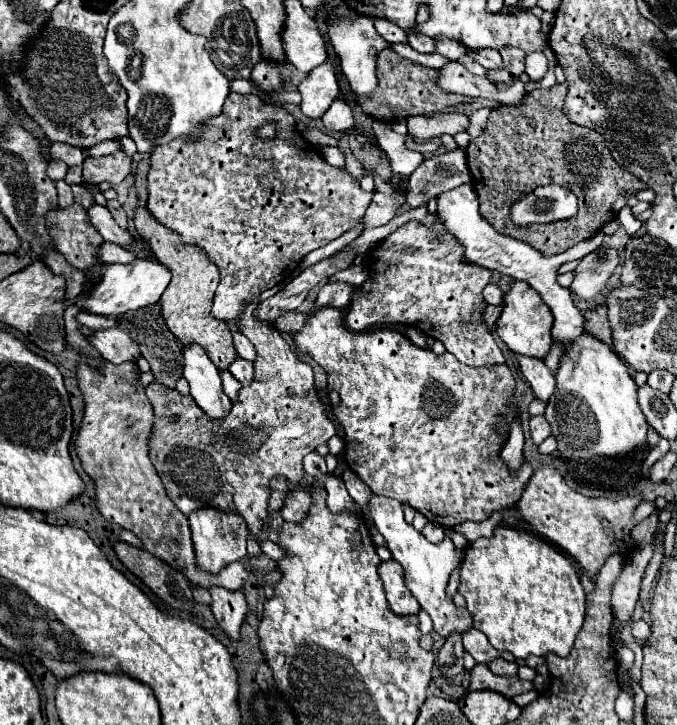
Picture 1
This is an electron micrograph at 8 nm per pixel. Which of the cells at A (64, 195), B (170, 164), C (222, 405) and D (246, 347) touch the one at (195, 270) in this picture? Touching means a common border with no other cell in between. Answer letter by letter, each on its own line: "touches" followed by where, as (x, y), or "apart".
A: apart
B: touches (185, 242)
C: touches (204, 352)
D: touches (233, 345)

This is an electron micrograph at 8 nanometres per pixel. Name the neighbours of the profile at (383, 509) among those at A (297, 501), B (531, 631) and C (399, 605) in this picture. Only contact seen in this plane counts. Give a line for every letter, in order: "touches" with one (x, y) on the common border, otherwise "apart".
A: apart
B: touches (470, 616)
C: touches (406, 582)

